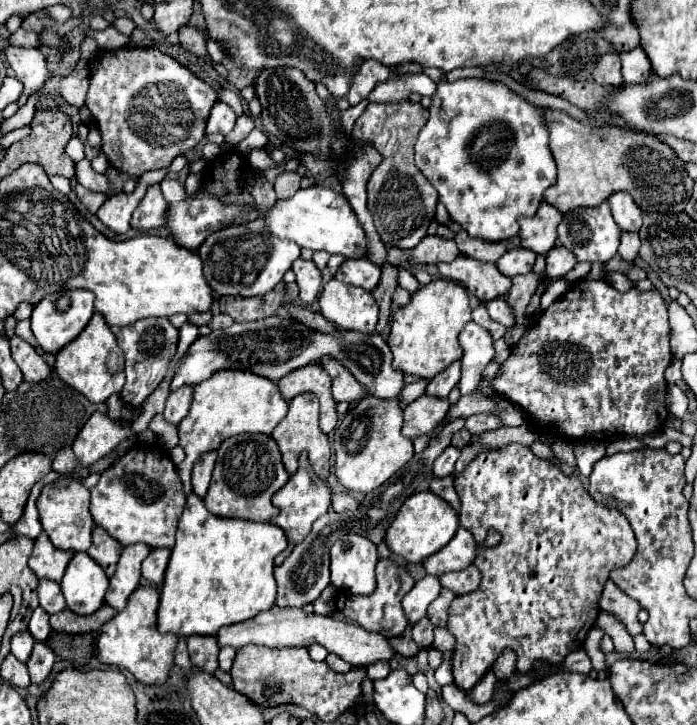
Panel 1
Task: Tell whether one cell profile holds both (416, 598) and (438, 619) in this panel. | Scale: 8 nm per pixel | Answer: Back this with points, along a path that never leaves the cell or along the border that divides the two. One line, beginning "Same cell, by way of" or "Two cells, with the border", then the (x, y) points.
Two cells, with the border (426, 617), (428, 606), (440, 595), (440, 592), (442, 591), (443, 587)

